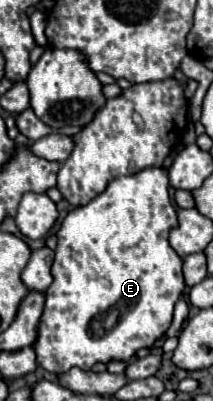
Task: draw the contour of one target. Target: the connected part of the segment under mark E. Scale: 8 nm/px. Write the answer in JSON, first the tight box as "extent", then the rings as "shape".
{"extent":[33,167,185,373],"shape":[[[153,167],[153,169],[143,169],[141,173],[129,175],[129,177],[119,177],[115,181],[109,183],[109,187],[97,195],[91,203],[77,207],[75,211],[71,211],[63,223],[61,229],[57,233],[57,249],[55,249],[55,263],[53,263],[53,283],[51,287],[45,291],[45,309],[43,309],[43,317],[39,323],[39,333],[37,333],[37,341],[33,343],[35,351],[37,351],[37,363],[53,373],[67,373],[73,367],[79,369],[91,369],[95,363],[109,363],[109,361],[125,361],[129,357],[135,355],[135,351],[151,347],[171,325],[173,319],[173,307],[179,301],[179,297],[183,295],[185,289],[185,279],[183,279],[183,259],[175,253],[175,249],[169,245],[169,231],[177,227],[177,211],[175,205],[169,197],[169,175],[167,169],[163,167]]]}

